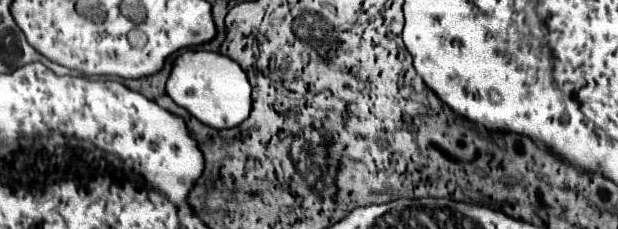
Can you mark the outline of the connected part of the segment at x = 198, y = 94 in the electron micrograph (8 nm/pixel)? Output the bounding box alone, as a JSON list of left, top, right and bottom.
[167,51,251,129]

